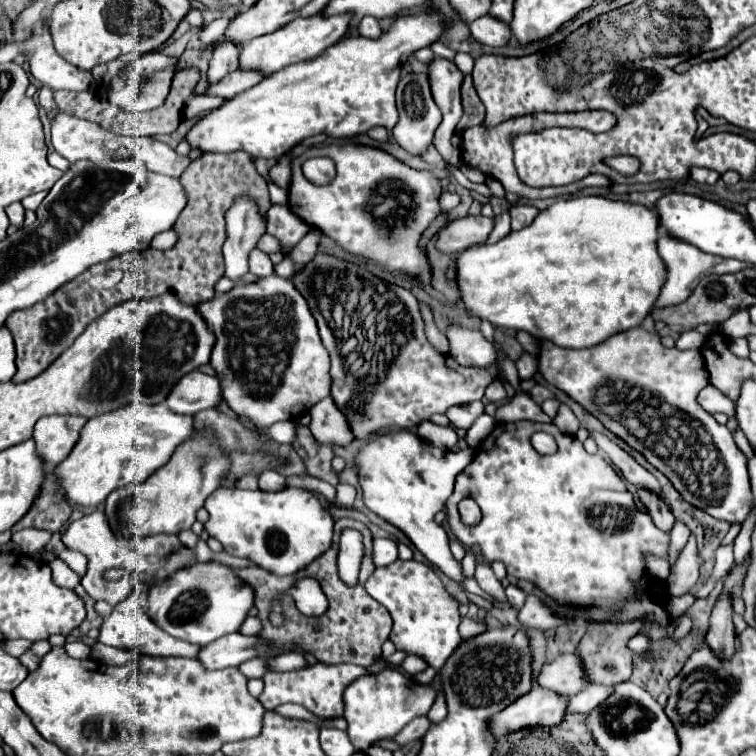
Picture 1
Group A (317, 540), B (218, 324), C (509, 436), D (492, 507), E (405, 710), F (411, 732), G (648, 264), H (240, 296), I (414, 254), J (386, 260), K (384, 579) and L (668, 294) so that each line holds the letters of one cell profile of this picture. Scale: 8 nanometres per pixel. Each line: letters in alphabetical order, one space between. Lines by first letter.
A
B H
C D
E
F
G
I J
K
L

